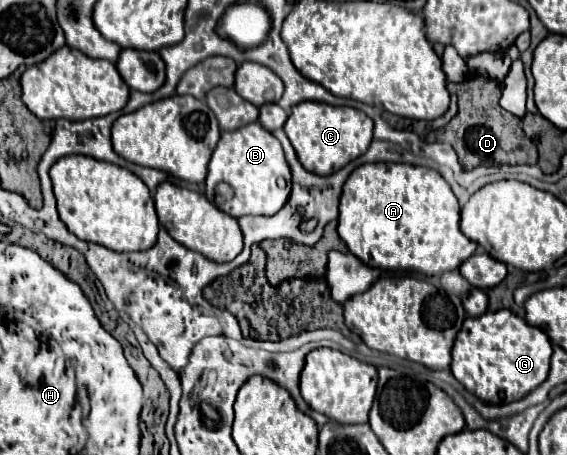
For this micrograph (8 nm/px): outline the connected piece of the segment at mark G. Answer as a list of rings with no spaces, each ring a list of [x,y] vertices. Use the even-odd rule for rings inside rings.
[[[487,311],[481,317],[467,317],[455,339],[451,371],[455,379],[481,401],[503,405],[523,399],[549,375],[551,341],[539,327],[527,325],[515,313]]]

